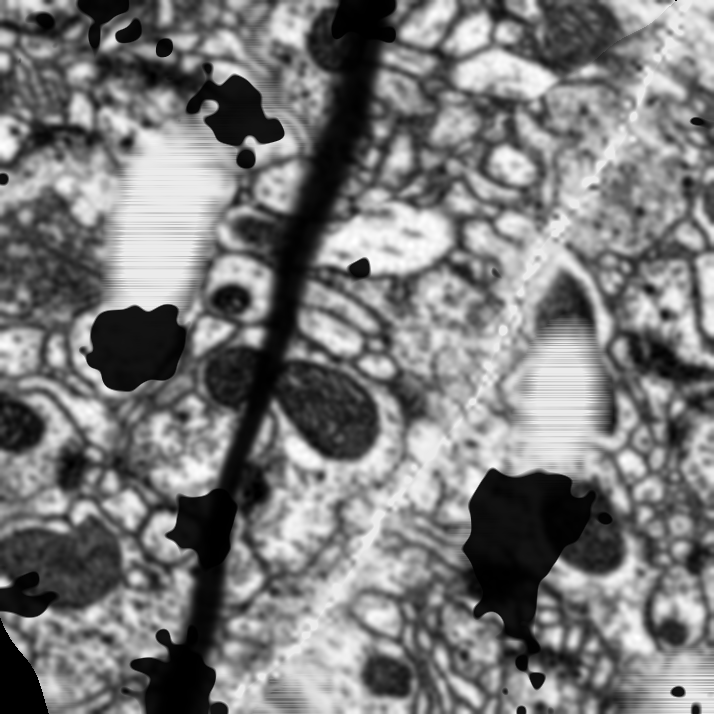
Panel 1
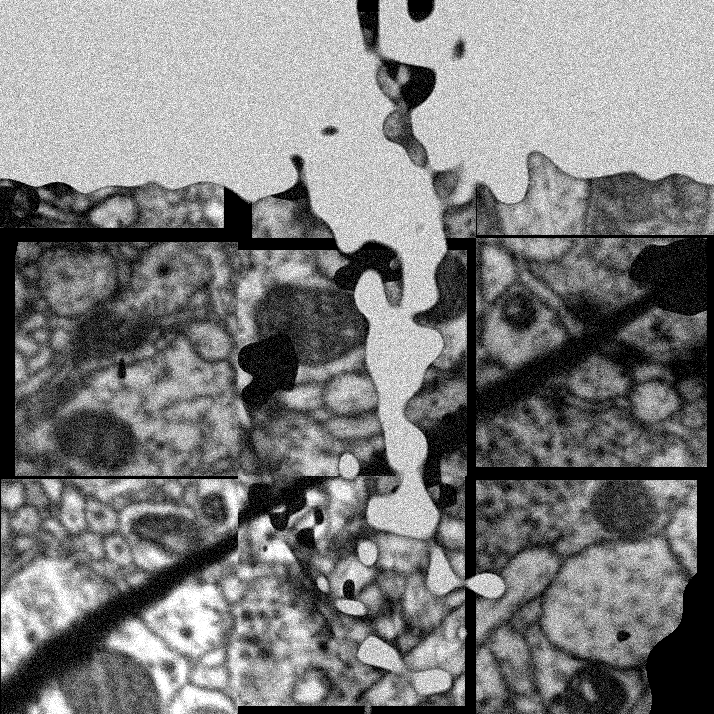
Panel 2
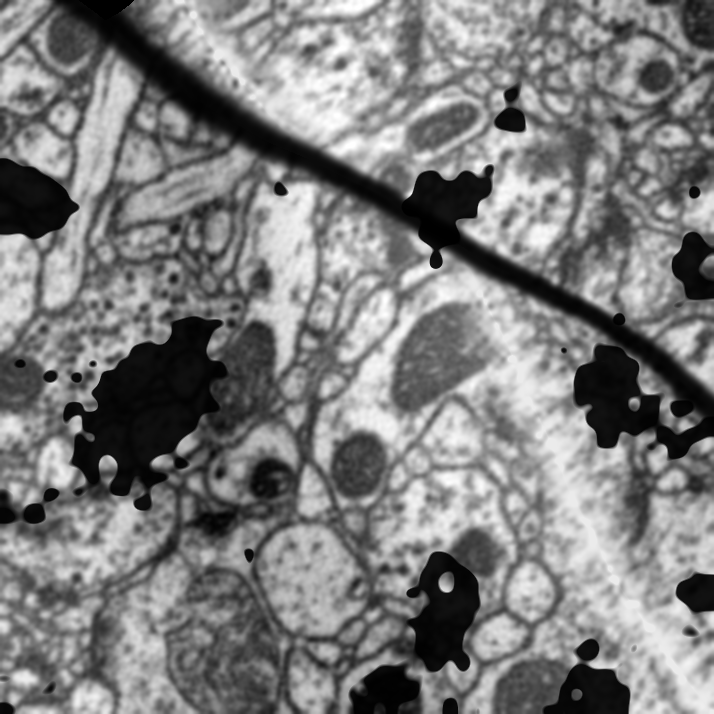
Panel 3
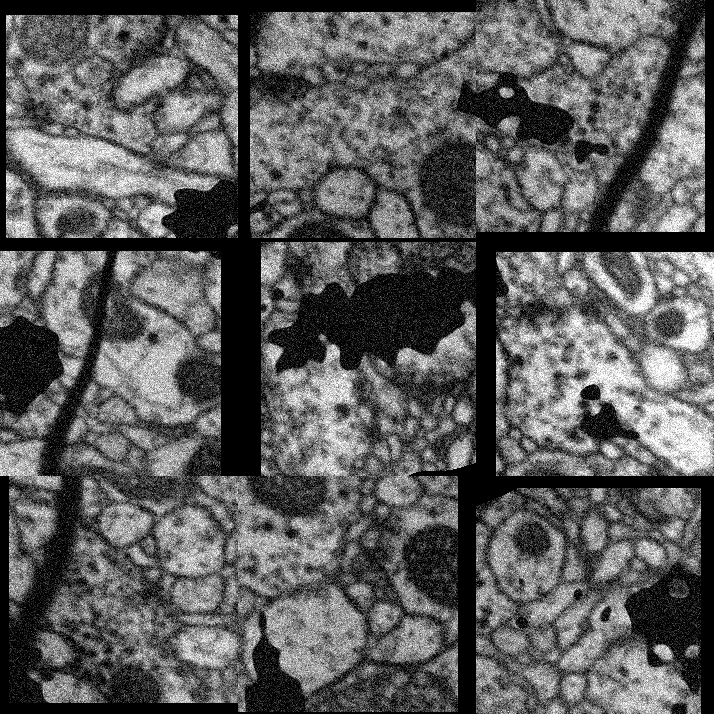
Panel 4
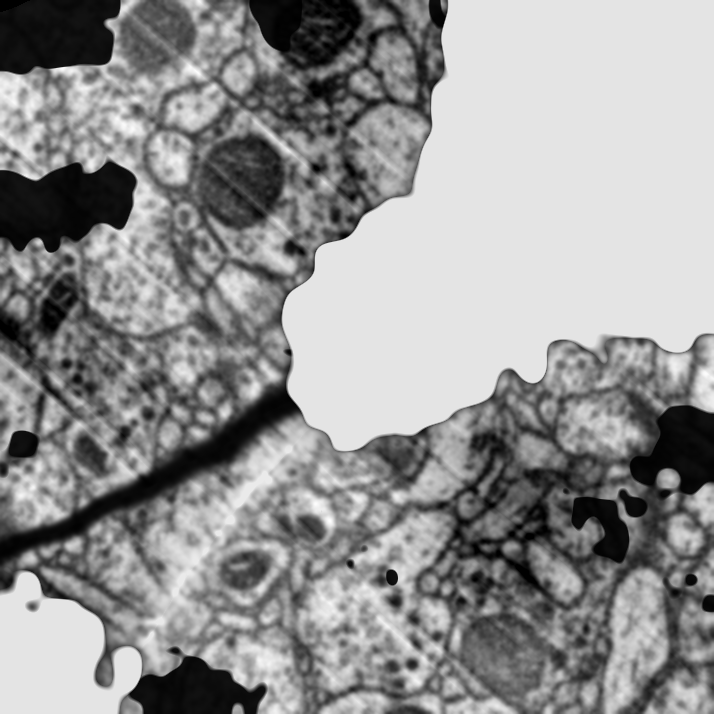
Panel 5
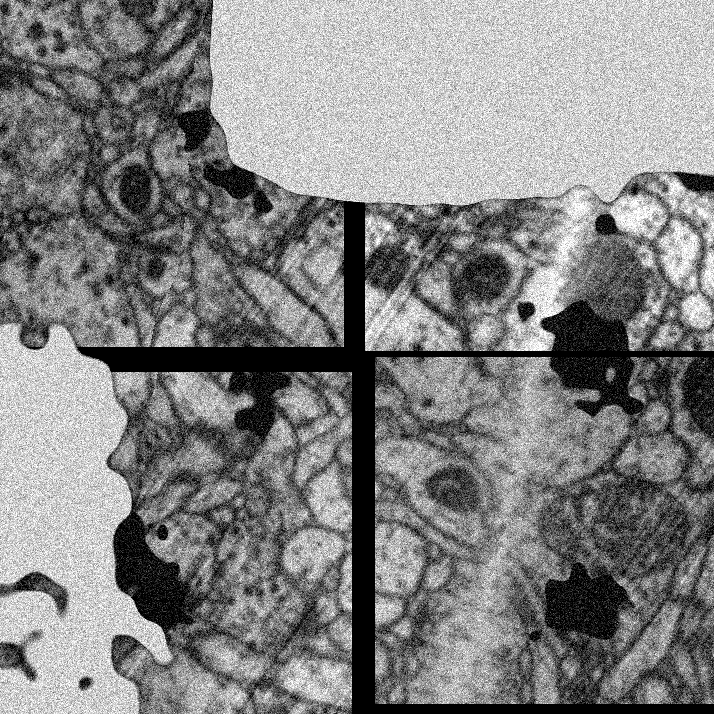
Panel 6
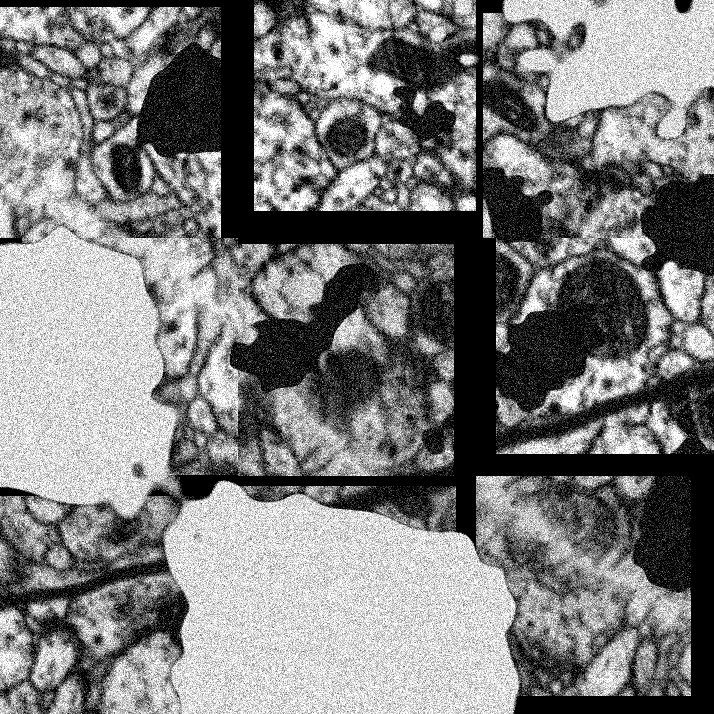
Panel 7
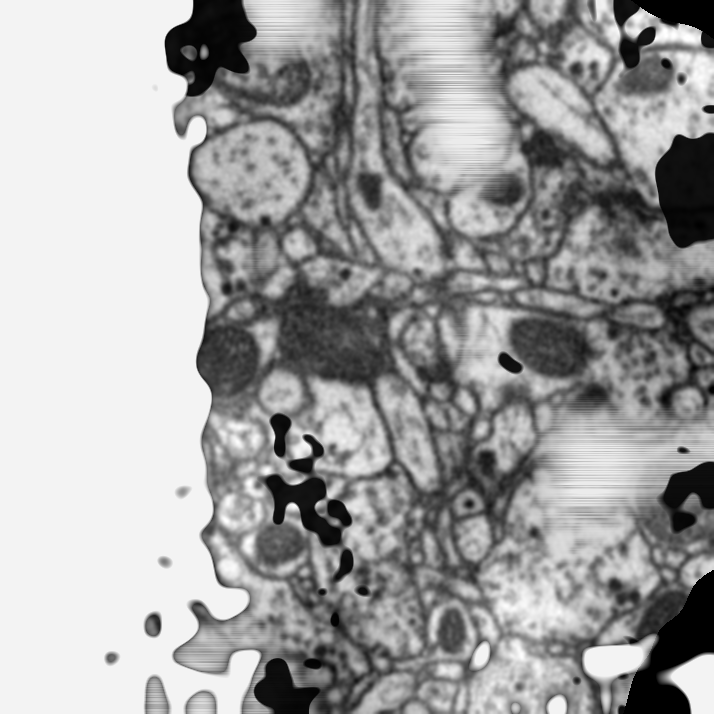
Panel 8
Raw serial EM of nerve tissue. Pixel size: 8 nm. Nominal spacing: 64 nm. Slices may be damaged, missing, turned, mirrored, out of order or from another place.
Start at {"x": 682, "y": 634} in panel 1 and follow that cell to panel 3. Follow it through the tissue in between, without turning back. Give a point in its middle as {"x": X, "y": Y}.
{"x": 640, "y": 71}

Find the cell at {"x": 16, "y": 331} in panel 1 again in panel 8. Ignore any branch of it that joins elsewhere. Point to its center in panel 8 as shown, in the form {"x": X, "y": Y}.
{"x": 190, "y": 108}

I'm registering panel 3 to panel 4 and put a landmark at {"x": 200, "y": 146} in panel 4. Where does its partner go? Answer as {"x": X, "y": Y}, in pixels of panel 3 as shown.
{"x": 145, "y": 147}

